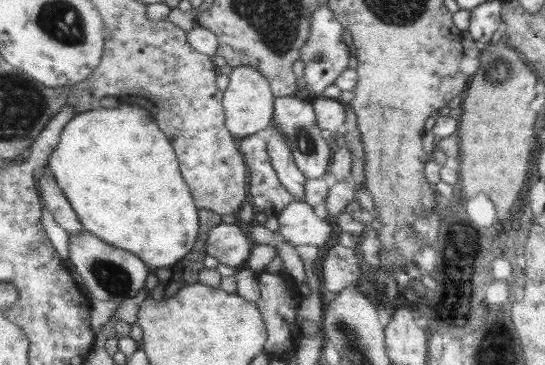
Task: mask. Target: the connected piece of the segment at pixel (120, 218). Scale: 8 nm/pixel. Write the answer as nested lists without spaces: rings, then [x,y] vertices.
[[[128,104],[116,109],[95,106],[68,121],[58,144],[47,157],[46,166],[86,231],[109,245],[133,253],[148,267],[160,268],[173,266],[193,249],[202,223],[190,188],[180,175],[176,156],[170,141],[146,109]]]

